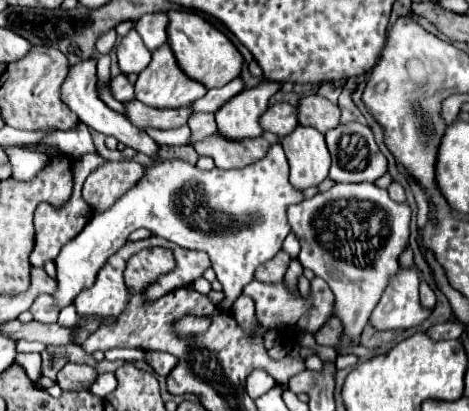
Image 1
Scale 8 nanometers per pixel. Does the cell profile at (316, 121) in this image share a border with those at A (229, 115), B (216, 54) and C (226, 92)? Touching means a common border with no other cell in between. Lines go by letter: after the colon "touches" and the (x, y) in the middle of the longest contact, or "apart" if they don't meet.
A: apart
B: apart
C: apart

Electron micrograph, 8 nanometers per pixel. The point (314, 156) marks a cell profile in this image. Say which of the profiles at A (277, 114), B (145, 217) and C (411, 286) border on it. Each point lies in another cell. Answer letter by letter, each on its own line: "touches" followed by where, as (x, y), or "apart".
A: touches (290, 132)
B: touches (288, 168)
C: apart

